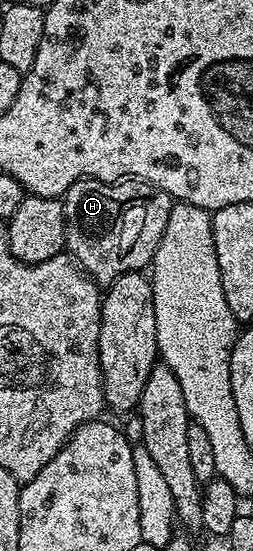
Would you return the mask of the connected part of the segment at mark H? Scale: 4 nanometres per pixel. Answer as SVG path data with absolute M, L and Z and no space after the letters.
M124 179L114 183L110 181L78 181L73 183L73 187L69 187L67 192L63 194L63 214L65 215L65 249L72 261L100 287L109 287L121 275L126 273L138 273L146 270L150 266L151 261L155 258L157 247L161 243L161 235L165 231L165 223L169 223L169 211L173 204L173 198L165 191L161 191L156 185L151 185L147 181L137 181L134 179Z

